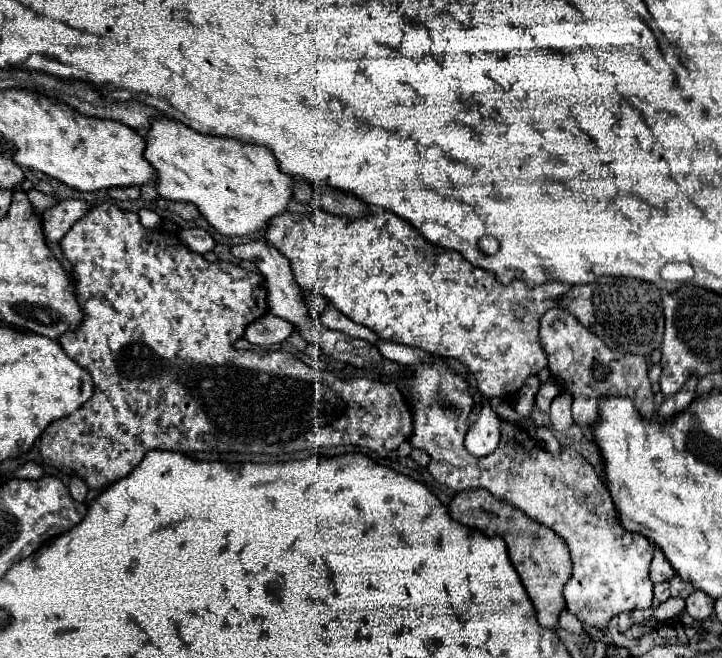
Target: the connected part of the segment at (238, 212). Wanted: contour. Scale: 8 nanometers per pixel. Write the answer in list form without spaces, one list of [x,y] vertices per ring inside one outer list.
[[[166,116],[150,122],[144,158],[156,170],[160,198],[196,204],[208,224],[224,236],[246,236],[260,230],[284,212],[292,198],[294,180],[278,170],[278,162],[266,146],[206,136]]]

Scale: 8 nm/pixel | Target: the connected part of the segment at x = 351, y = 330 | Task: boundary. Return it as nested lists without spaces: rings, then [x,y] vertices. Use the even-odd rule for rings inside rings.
[[[330,302],[324,310],[324,314],[320,316],[320,322],[324,328],[330,328],[330,330],[338,330],[338,332],[344,332],[352,338],[362,338],[362,340],[368,340],[370,344],[374,344],[378,340],[378,336],[372,332],[372,330],[366,330],[364,326],[358,326],[354,322],[350,322],[350,318],[346,318],[344,314],[340,314]]]

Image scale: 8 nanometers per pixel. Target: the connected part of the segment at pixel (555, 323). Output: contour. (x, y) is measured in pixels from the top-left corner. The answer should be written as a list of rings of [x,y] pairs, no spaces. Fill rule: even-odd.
[[[552,308],[540,318],[540,344],[546,348],[548,370],[552,378],[558,378],[566,390],[574,394],[572,416],[580,424],[584,436],[592,440],[592,426],[598,422],[598,402],[604,394],[614,390],[618,396],[628,396],[634,400],[638,412],[644,418],[652,418],[654,392],[648,378],[646,358],[642,354],[624,354],[608,348],[596,334],[584,328],[568,310]]]

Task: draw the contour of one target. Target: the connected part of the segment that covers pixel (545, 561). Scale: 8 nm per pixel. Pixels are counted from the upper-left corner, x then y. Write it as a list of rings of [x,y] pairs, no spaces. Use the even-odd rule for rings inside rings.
[[[476,488],[476,490],[464,490],[458,492],[450,506],[448,506],[450,516],[470,528],[478,528],[480,532],[488,536],[502,536],[510,548],[510,562],[514,564],[534,608],[540,626],[546,628],[556,628],[558,624],[558,614],[564,608],[564,598],[562,598],[562,586],[568,582],[572,574],[570,566],[570,554],[566,550],[566,544],[562,538],[558,538],[554,532],[550,532],[546,526],[534,522],[528,518],[522,510],[516,506],[494,498],[488,490]]]

